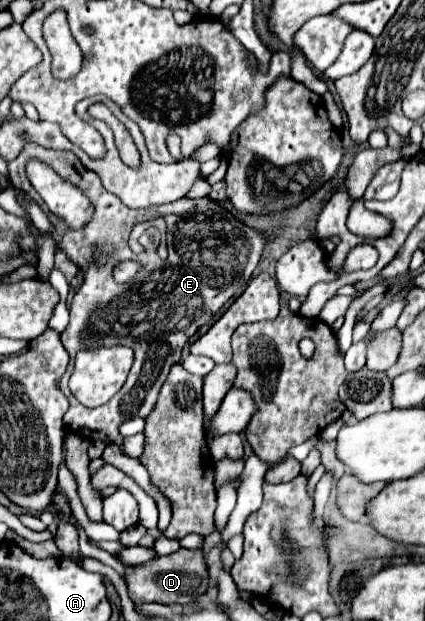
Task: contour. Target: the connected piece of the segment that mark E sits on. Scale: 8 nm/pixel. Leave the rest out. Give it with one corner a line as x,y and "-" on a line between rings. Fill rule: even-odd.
200,197
200,199
182,199
182,201
178,201
178,203
170,203
170,205
160,205
160,207
152,207
152,209
148,209
150,213
152,213
152,217
164,217
164,221
166,221
166,241
168,241
168,259
166,261
160,261
160,259
154,259
154,257
140,257
140,263
142,263
142,269
140,269
140,273
136,273
136,277
134,277
134,281
132,283
124,283
124,285
120,285
120,283
116,283
114,281
114,277
112,277
112,271
114,271
114,267
116,267
116,263
120,263
120,261
124,261
124,259
130,259
130,255
126,255
126,253
122,253
122,251
118,251
118,247
116,247
116,251
114,253
106,253
106,263
100,263
100,261
96,261
96,257
90,253
90,237
130,237
130,231
132,231
132,227
136,225
136,221
142,221
142,211
132,211
132,209
124,209
124,213
120,215
120,217
108,217
108,207
102,207
98,213
96,213
96,219
92,221
92,225
88,225
88,227
84,227
82,231
70,231
58,217
54,217
50,223
52,223
52,231
50,231
50,239
54,241
54,245
56,245
56,249
62,249
66,255
68,255
68,259
72,261
72,263
76,263
78,267
80,267
80,271
84,271
84,283
82,283
82,287
80,287
80,293
76,293
74,297
72,297
72,303
70,303
70,323
68,323
68,327
62,331
62,343
64,343
64,347
66,347
66,351
70,353
70,357
74,357
80,349
92,349
92,347
100,347
100,343
102,343
102,347
108,347
108,345
126,345
126,347
130,347
132,351
134,351
134,355
136,355
136,359
134,359
134,367
132,367
132,371
130,371
130,375
128,375
128,379
126,379
126,385
110,399
110,403
106,403
106,405
100,405
98,409
88,409
88,407
84,407
72,393
70,393
70,389
68,389
68,377
70,377
70,373
72,373
72,369
68,369
68,373
62,377
62,381
60,381
60,387
62,387
62,391
64,391
64,395
70,399
70,409
68,409
68,413
64,415
64,427
68,429
68,431
72,431
72,433
80,433
84,439
102,439
102,441
108,441
108,443
116,443
116,445
120,445
122,447
122,437
120,437
120,433
118,433
118,425
122,423
122,421
126,421
126,419
132,419
132,417
146,417
148,413
150,413
150,407
156,403
156,397
158,397
158,393
160,393
160,385
164,383
164,379
166,379
166,375
168,375
168,369
176,363
176,361
180,361
180,353
182,353
182,347
188,343
188,339
202,327
202,325
206,325
212,317
214,317
214,313
218,313
218,309
228,301
228,299
232,299
234,295
236,295
236,291
242,291
244,287
246,287
246,283
250,281
250,277
252,277
252,273
254,273
254,269
258,267
258,261
260,261
260,257
262,257
262,251
264,251
264,247
266,247
266,243
268,243
268,237
264,237
260,231
256,231
256,229
252,229
252,227
246,227
242,221
234,221
234,215
230,213
230,211
226,211
224,207
220,207
218,203
214,203
210,197
-
120,297
128,297
128,303
116,303
116,299
120,299

